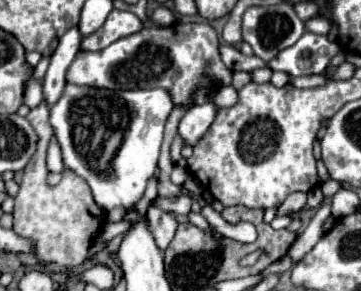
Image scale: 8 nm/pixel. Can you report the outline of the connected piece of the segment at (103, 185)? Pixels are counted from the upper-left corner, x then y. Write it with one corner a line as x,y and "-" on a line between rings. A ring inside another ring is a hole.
66,85
60,101
50,109
50,125
62,147
62,159
68,169
88,181
96,203
110,211
114,207
132,209
132,205
144,195
146,181
154,175
162,145
162,133
168,115
174,109
170,91
166,89
132,89
132,91
110,91
94,87

